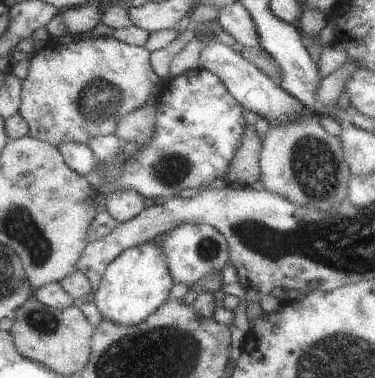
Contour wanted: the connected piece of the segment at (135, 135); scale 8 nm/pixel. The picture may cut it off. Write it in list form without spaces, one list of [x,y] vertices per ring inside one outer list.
[[[145,103],[120,119],[112,134],[124,141],[133,140],[137,145],[149,142],[153,136],[155,115],[155,105]]]

